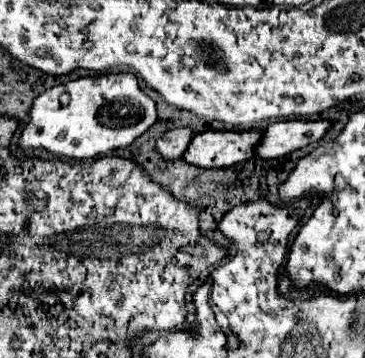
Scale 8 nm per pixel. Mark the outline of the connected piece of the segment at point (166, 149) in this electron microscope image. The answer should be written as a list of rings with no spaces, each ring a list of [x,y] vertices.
[[[189,127],[167,131],[157,139],[157,153],[163,159],[179,159],[185,153],[191,137],[193,137],[193,131]]]

